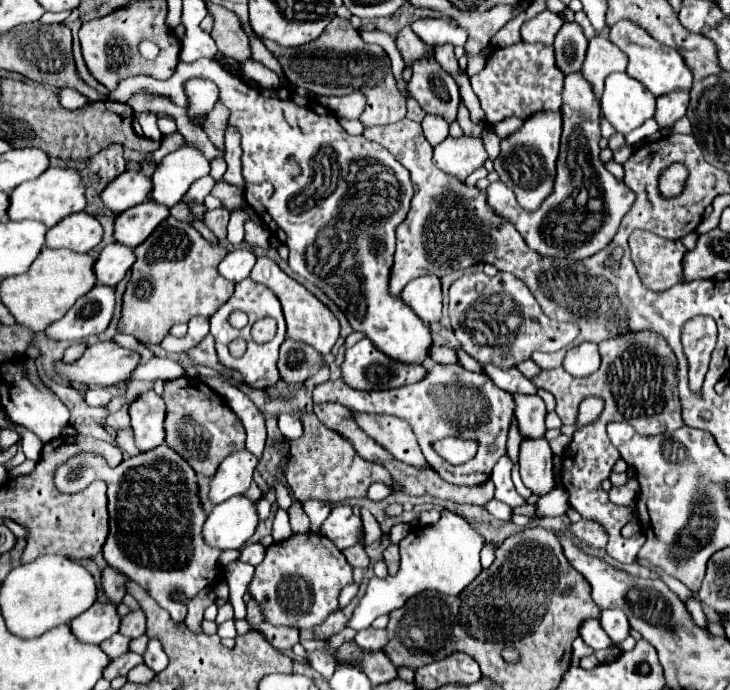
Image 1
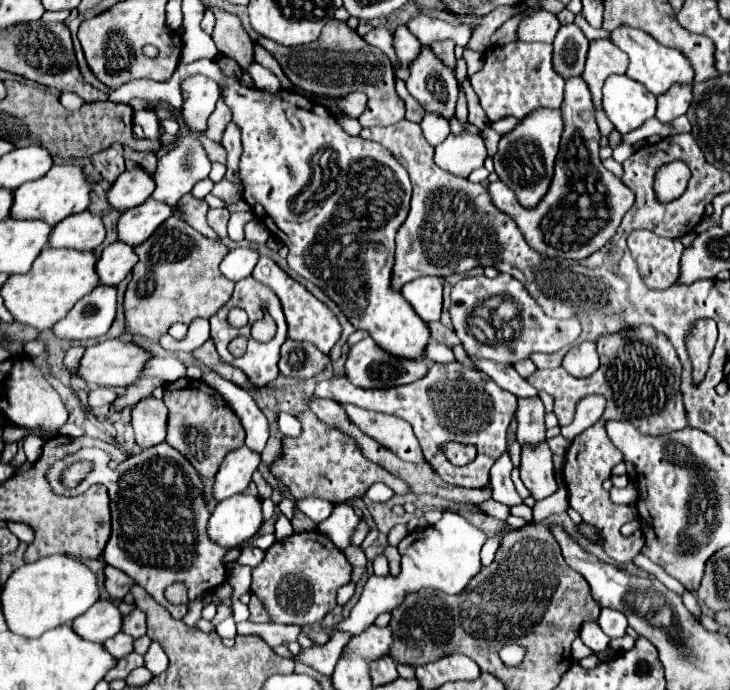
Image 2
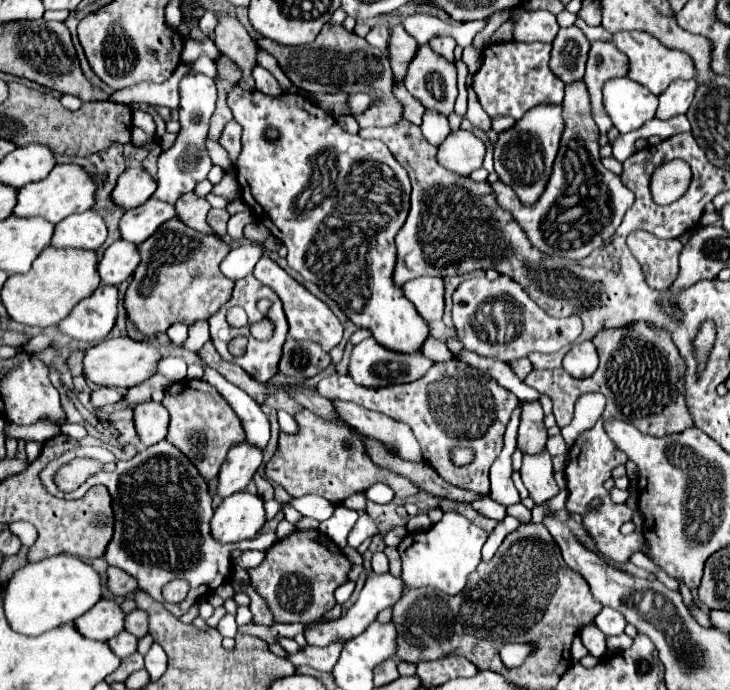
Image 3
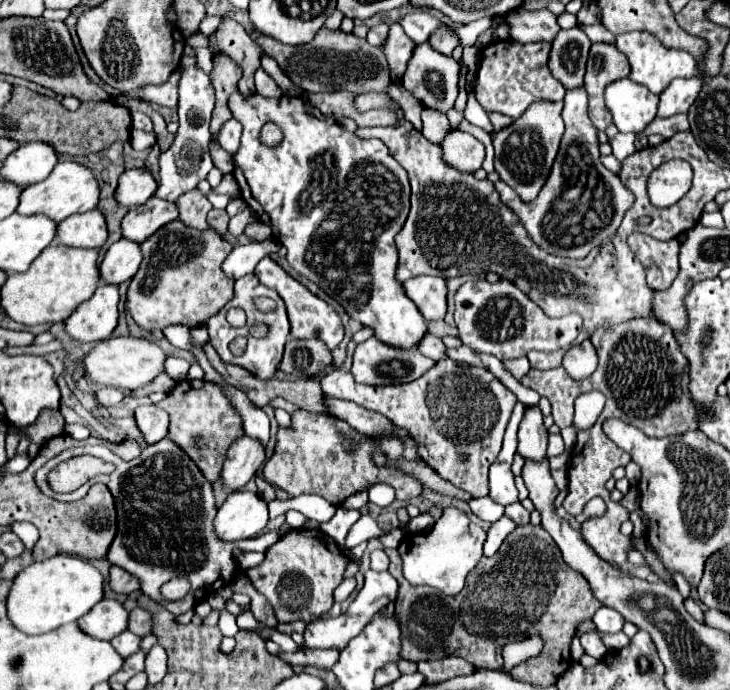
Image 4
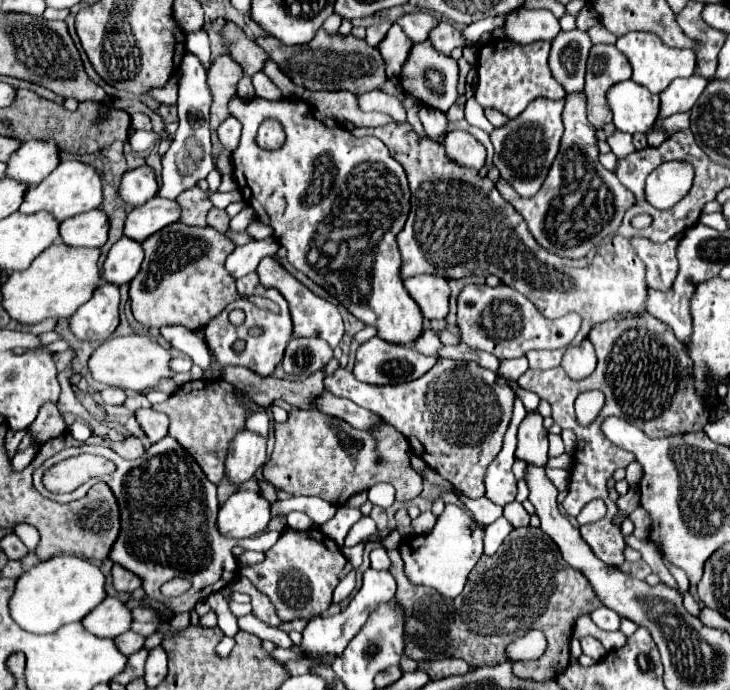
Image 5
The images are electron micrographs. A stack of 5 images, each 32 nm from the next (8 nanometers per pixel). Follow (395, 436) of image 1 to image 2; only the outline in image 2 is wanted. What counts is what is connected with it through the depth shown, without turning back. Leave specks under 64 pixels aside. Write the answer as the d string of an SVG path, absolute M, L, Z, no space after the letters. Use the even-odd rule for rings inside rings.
M350 404L344 406L348 418L370 438L374 438L378 444L394 452L400 460L420 464L424 462L424 456L420 452L420 444L410 428L408 422L398 420L388 414L376 414L368 410L354 408Z

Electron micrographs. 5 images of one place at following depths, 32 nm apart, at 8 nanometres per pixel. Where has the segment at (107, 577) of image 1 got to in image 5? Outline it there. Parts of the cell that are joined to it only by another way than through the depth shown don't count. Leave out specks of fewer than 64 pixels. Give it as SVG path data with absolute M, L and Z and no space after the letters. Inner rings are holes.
M114 564L112 566L112 586L118 590L118 592L134 592L136 588L140 588L140 578L132 572L128 572L126 568Z

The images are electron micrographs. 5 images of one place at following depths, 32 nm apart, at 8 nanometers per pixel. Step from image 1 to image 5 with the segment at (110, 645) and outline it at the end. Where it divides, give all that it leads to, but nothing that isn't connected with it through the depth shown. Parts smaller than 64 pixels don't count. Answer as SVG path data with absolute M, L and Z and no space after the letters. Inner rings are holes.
M128 630L128 632L120 634L120 636L116 636L114 644L116 644L116 648L120 648L120 652L124 652L124 656L130 656L130 654L134 654L134 652L138 652L142 648L144 636L138 636L132 630Z

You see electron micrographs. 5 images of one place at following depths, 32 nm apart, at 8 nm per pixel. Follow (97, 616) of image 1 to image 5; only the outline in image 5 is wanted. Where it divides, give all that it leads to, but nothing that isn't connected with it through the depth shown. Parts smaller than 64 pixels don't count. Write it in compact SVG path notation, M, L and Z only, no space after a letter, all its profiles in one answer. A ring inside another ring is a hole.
M118 598L102 600L82 620L82 624L84 624L84 628L88 628L88 632L92 632L94 636L104 636L104 638L116 638L122 632L130 630L130 622L132 622L130 610Z

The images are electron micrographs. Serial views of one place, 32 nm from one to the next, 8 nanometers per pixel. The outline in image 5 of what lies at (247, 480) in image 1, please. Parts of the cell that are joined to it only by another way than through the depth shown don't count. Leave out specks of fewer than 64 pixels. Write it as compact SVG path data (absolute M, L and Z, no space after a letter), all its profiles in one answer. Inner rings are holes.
M242 430L228 448L224 474L232 484L240 486L242 482L250 480L264 462L266 462L266 440L248 430Z

